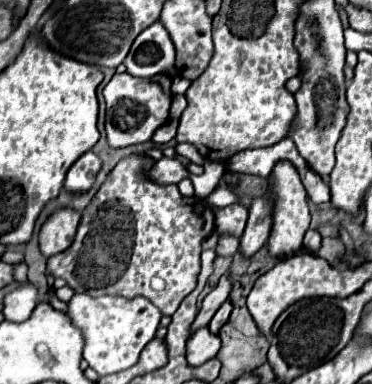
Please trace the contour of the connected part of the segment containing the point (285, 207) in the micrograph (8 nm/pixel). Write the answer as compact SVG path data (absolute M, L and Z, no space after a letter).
M282 160L274 166L274 170L272 170L272 192L276 196L274 226L272 226L272 234L270 234L266 246L270 248L270 254L274 258L286 258L286 256L296 254L302 248L302 240L304 240L304 234L306 234L308 224L310 224L310 212L308 212L308 204L306 204L306 190L300 182L300 176L298 176L296 168L290 162Z

